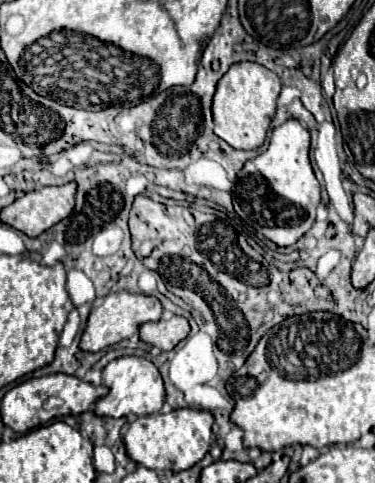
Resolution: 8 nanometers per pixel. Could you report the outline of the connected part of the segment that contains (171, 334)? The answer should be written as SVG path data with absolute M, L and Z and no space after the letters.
M174 316L172 320L148 322L140 326L140 338L160 350L172 350L190 332L190 324L184 316Z

